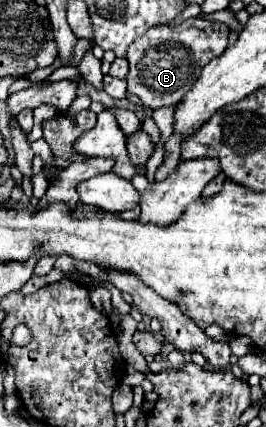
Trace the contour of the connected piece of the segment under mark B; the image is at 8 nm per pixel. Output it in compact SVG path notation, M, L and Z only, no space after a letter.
M193 17L185 19L179 25L155 25L151 27L143 37L135 39L127 51L127 61L129 61L129 75L127 75L127 91L135 93L147 109L159 109L167 105L175 105L197 81L201 69L215 57L219 57L227 49L227 37L229 37L229 27L223 23L207 21L203 17Z

